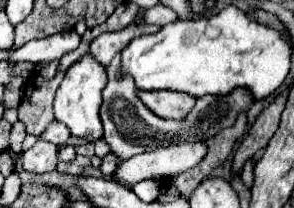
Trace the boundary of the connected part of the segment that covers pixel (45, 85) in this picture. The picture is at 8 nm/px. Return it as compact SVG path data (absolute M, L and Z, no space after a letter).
M66 71L57 72L54 79L44 79L42 75L28 79L24 99L18 109L18 119L26 125L26 133L40 137L42 131L54 121L52 101L64 73Z

